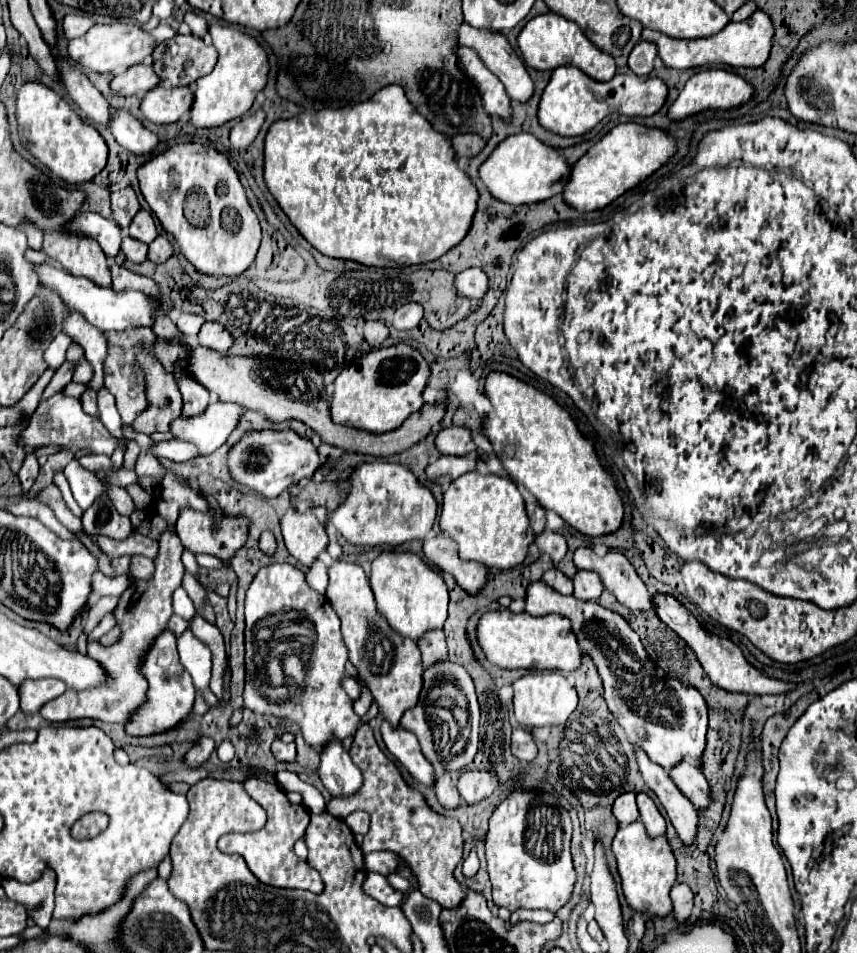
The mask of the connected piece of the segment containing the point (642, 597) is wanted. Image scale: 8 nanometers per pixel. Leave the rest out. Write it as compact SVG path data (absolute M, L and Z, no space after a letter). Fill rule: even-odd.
M579 547L573 555L577 569L593 569L603 577L603 585L629 609L651 609L651 593L635 573L633 565L619 551L597 557L591 547Z

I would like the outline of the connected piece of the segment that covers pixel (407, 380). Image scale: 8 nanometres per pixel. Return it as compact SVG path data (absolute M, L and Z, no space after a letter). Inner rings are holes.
M397 343L391 347L371 349L357 363L345 367L335 379L331 417L339 425L349 425L369 433L387 433L399 429L403 421L423 407L423 389L431 375L427 359L419 349Z

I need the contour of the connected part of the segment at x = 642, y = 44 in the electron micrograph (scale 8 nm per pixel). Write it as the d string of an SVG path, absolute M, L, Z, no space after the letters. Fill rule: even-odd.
M639 41L629 55L629 69L635 75L649 75L653 71L655 57L657 57L657 45L651 41Z

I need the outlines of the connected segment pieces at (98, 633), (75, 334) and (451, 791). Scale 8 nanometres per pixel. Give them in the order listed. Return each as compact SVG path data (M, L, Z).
M113 611L111 613L107 613L103 619L101 619L101 623L87 635L87 641L95 641L95 639L99 639L99 637L103 637L107 631L111 631L115 627L115 615L113 615Z
M75 311L63 325L63 333L71 335L71 339L83 347L85 357L93 365L93 371L95 371L95 377L89 383L89 387L99 391L103 387L103 361L107 355L107 339L103 331L93 325L87 325L83 317Z
M449 773L445 775L435 775L435 791L437 791L437 799L443 807L449 807L449 809L455 809L461 801L459 793L457 793L457 787L453 785Z

